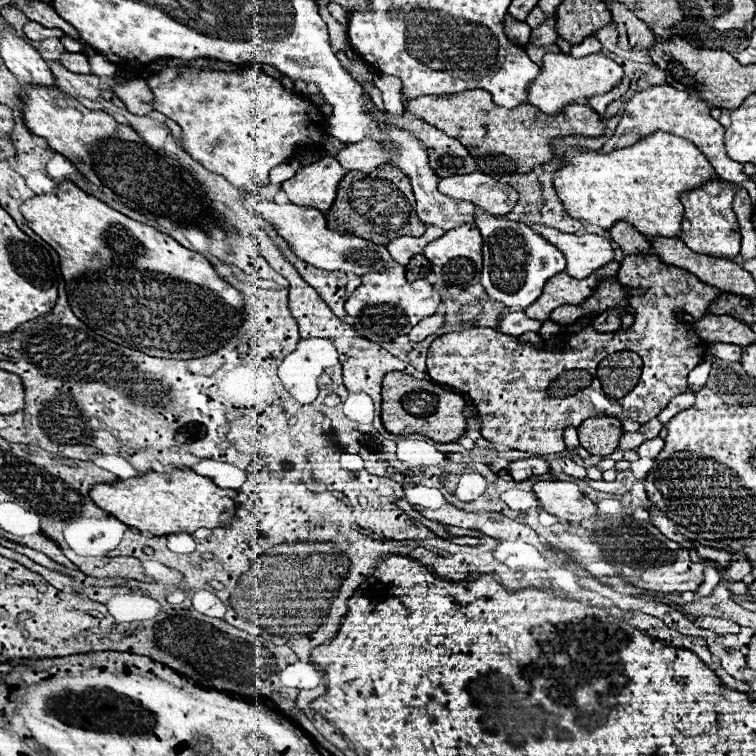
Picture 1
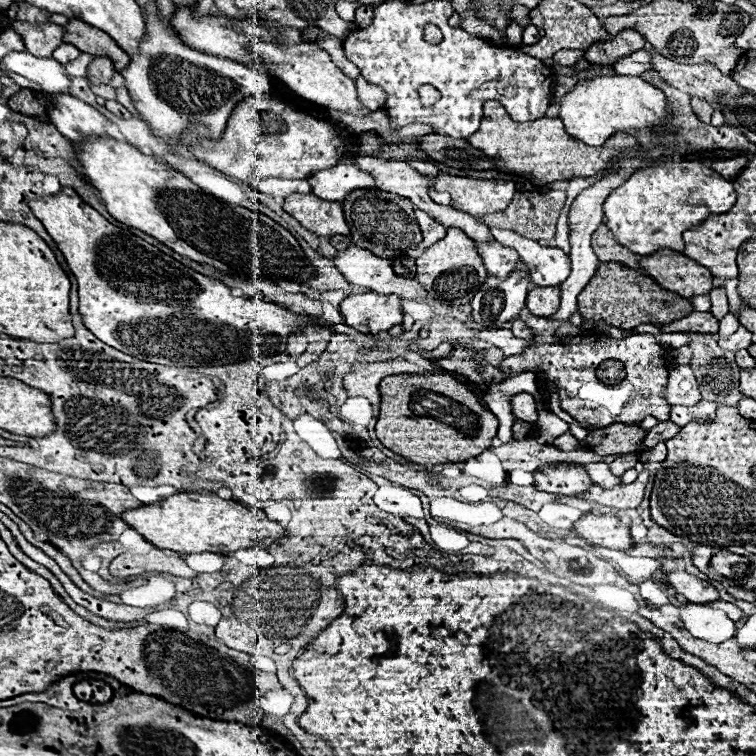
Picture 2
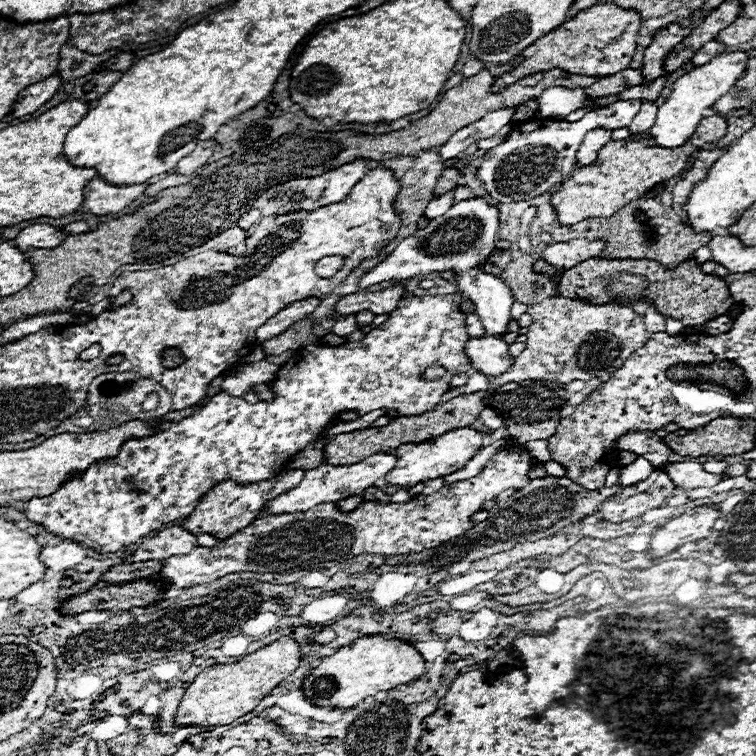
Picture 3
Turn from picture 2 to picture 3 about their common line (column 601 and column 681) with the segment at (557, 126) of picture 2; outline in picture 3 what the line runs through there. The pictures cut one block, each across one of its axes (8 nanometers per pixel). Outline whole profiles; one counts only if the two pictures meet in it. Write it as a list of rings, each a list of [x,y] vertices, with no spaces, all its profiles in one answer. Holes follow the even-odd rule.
[[[712,114],[712,116],[706,116],[698,128],[696,128],[696,134],[692,136],[692,140],[688,140],[688,144],[680,146],[680,148],[660,148],[656,145],[651,135],[646,132],[638,134],[638,136],[628,136],[624,140],[610,140],[602,150],[600,150],[600,156],[598,156],[598,162],[594,166],[588,166],[588,168],[576,168],[572,172],[572,176],[568,180],[564,180],[564,184],[560,186],[560,190],[556,190],[552,194],[552,206],[556,208],[558,212],[558,220],[560,224],[576,224],[584,218],[596,218],[596,216],[602,216],[602,218],[608,218],[612,216],[614,212],[618,212],[622,206],[626,206],[628,202],[640,198],[642,194],[646,194],[648,190],[652,190],[656,184],[680,174],[682,170],[686,170],[688,162],[690,162],[690,156],[698,150],[694,144],[690,142],[720,142],[724,136],[726,136],[726,120],[720,116],[720,114]]]

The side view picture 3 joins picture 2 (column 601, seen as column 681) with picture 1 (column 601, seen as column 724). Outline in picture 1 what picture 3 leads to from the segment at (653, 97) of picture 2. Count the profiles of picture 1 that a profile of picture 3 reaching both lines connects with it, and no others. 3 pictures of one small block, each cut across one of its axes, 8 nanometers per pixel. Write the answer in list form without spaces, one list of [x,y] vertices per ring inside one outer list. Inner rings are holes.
[[[548,52],[542,58],[540,74],[528,84],[528,98],[526,102],[540,108],[546,114],[560,112],[566,104],[574,104],[578,98],[590,98],[602,92],[610,92],[614,84],[622,80],[622,68],[606,58],[604,54],[590,54],[584,58],[574,58],[564,52]]]

